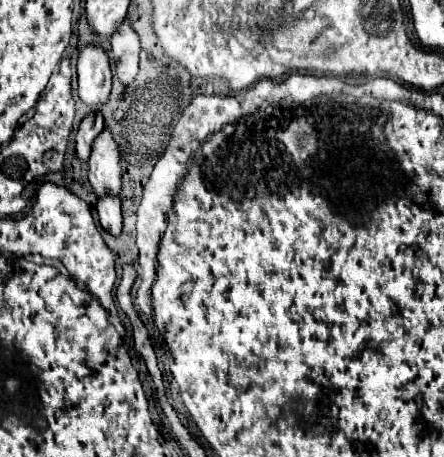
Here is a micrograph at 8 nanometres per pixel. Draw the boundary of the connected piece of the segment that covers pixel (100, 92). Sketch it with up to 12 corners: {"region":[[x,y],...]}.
{"region":[[87,44],[77,58],[79,96],[103,104],[111,92],[107,52]]}

